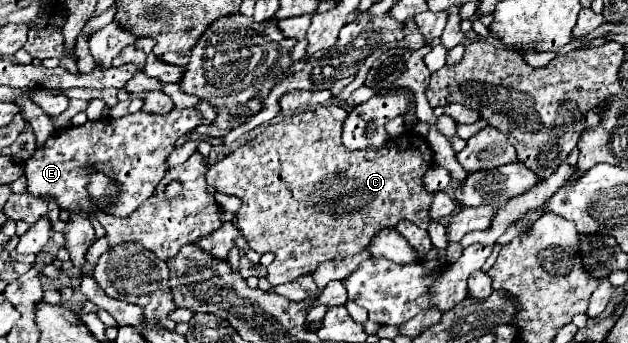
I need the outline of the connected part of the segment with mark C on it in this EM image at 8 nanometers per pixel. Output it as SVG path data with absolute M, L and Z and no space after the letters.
M337 104L287 116L267 124L255 140L239 146L207 172L207 182L215 184L217 192L241 198L241 208L235 216L249 246L259 254L275 254L273 264L267 266L267 280L273 286L313 274L325 260L337 260L365 250L379 230L395 228L401 220L409 220L425 230L431 222L427 212L433 192L423 188L423 174L434 163L427 140L415 132L403 132L397 138L389 138L383 148L351 152L341 142L343 122L345 108Z

